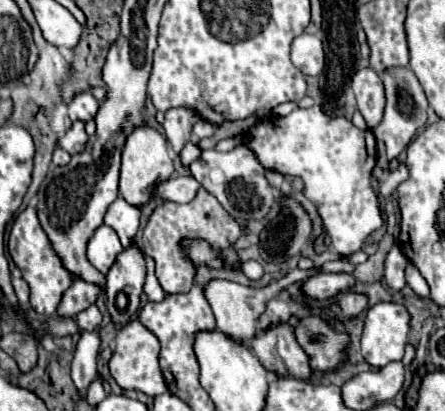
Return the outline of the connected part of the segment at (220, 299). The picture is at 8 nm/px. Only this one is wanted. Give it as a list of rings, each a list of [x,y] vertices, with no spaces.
[[[313,267],[313,269],[291,269],[289,275],[285,275],[283,279],[277,279],[277,281],[271,281],[269,287],[263,287],[263,289],[251,289],[251,287],[241,287],[239,283],[235,281],[227,281],[227,279],[211,279],[207,285],[203,285],[203,295],[205,299],[209,301],[211,305],[211,311],[217,319],[217,329],[235,337],[235,339],[253,339],[255,335],[255,325],[257,325],[257,319],[259,315],[263,313],[265,309],[265,303],[275,297],[279,291],[283,291],[287,285],[291,283],[297,283],[297,281],[305,281],[307,277],[311,275],[317,275],[319,273],[319,267]]]

